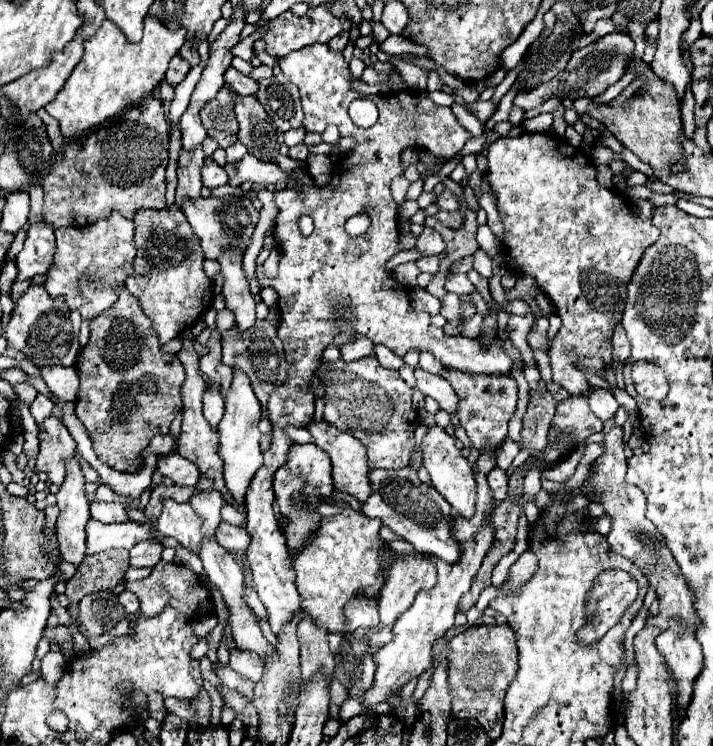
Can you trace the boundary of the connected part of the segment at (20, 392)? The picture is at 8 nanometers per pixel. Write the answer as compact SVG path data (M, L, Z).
M19 382L19 384L13 386L13 390L15 390L15 394L19 396L19 400L21 400L23 404L27 404L27 406L31 406L33 400L35 400L35 396L37 396L37 390L35 390L29 382Z

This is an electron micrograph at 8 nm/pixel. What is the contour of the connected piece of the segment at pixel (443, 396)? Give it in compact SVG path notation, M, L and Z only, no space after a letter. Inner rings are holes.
M419 366L415 368L415 380L417 380L417 388L425 394L425 396L431 396L439 402L441 410L449 412L449 414L455 414L457 412L457 404L459 404L459 398L455 394L455 390L451 388L451 384L441 378L441 376L435 376L435 374L429 374L429 372L423 372Z

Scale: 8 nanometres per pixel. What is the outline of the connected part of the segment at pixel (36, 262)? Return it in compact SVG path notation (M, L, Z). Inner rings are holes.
M35 224L27 230L25 248L17 254L17 278L15 282L31 280L39 274L45 274L55 252L55 236L49 224Z

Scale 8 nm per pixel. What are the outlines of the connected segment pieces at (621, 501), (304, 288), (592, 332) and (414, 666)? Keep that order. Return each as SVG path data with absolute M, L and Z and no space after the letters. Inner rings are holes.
M609 420L609 424L603 426L603 432L605 432L605 442L603 442L605 452L595 460L597 466L595 474L581 488L591 500L601 502L605 512L613 518L611 532L607 536L611 548L617 554L629 558L637 568L641 568L649 584L657 590L659 616L649 618L647 622L659 626L661 630L667 628L669 618L681 618L687 624L697 626L697 616L693 616L693 596L689 596L689 588L685 588L685 580L681 580L681 570L677 568L677 562L673 560L669 548L665 548L663 536L657 532L657 528L653 528L651 520L645 518L645 496L639 488L633 488L631 484L625 482L627 458L623 454L623 442L621 442L623 428L615 426L615 422Z
M315 44L309 48L295 50L279 58L281 72L289 82L293 82L301 92L303 104L303 126L307 132L320 133L320 126L335 124L341 136L355 136L357 146L353 152L341 156L334 163L334 175L329 186L315 186L307 182L303 188L303 198L293 188L277 190L275 204L279 206L279 216L275 220L275 242L283 254L279 262L279 274L267 278L263 268L255 270L261 288L273 288L279 296L279 338L285 348L285 356L293 370L289 370L287 382L269 396L267 414L273 424L273 442L267 452L263 452L265 462L255 472L249 492L245 496L247 508L247 532L251 534L251 546L247 560L253 572L255 590L269 612L269 626L273 634L279 634L287 622L297 614L307 618L301 606L301 596L295 586L295 572L289 560L283 532L273 514L273 474L287 462L287 454L293 440L287 438L285 426L305 428L311 422L315 410L315 394L311 390L311 380L321 364L321 354L327 346L343 346L353 342L355 336L367 336L373 344L383 344L397 356L405 356L409 350L431 352L445 368L453 368L469 374L491 374L509 372L513 362L501 350L499 342L493 342L489 352L477 348L475 338L447 336L441 328L431 324L427 312L419 312L411 306L409 290L399 286L387 262L401 250L399 244L399 212L391 198L391 182L395 176L403 176L401 152L405 148L426 150L439 158L453 158L471 134L459 124L451 108L437 106L419 92L397 92L391 96L373 96L371 100L379 108L379 122L371 128L357 128L347 108L359 98L357 92L349 90L349 66L341 52L331 52L327 44ZM365 206L373 208L371 226L367 234L351 237L343 224L349 216L359 214ZM309 214L315 222L311 236L303 238L297 220Z
M525 132L517 138L499 138L487 150L487 178L491 190L497 194L497 206L505 226L503 242L515 260L515 268L533 276L537 286L551 298L559 312L563 326L559 328L549 348L553 382L563 386L569 394L582 394L590 387L587 374L604 368L602 360L593 356L608 339L612 338L615 320L621 320L619 310L625 310L627 282L631 280L641 254L659 238L659 230L647 220L637 222L631 216L627 198L617 190L599 188L595 180L595 166L591 158L569 142L549 136ZM591 304L615 304L607 310L595 310ZM573 348L574 353L568 352Z
M485 452L485 454L479 456L479 460L477 460L477 470L479 472L475 474L477 488L479 488L475 516L471 520L463 520L461 516L455 518L453 536L461 544L463 558L457 564L447 564L447 562L443 562L439 558L433 560L435 566L437 566L437 584L429 592L419 592L415 602L411 604L411 608L397 618L395 628L393 628L395 638L389 644L385 644L379 652L375 652L375 656L373 656L373 660L377 664L373 686L365 692L363 702L357 696L347 696L347 700L341 704L341 714L339 714L341 724L347 724L349 718L353 718L357 714L363 714L365 708L371 708L375 704L387 702L387 698L391 694L399 692L409 680L417 678L423 670L427 670L431 666L431 644L433 644L433 640L437 640L437 636L443 636L453 626L459 598L471 588L473 576L477 574L479 564L481 564L485 552L489 550L489 544L493 542L493 536L489 536L489 520L487 520L489 506L491 506L491 500L493 500L493 492L487 486L487 472L493 466L495 466L493 452ZM483 522L485 522L485 526L483 526Z

